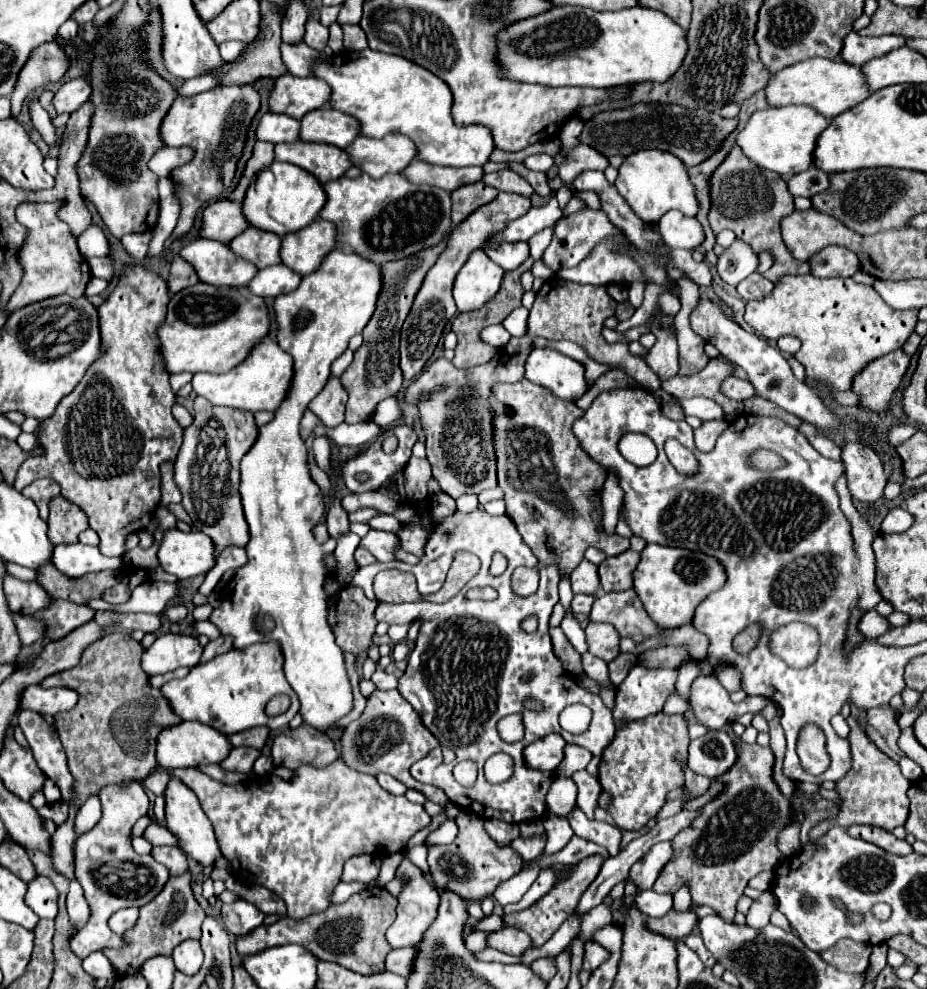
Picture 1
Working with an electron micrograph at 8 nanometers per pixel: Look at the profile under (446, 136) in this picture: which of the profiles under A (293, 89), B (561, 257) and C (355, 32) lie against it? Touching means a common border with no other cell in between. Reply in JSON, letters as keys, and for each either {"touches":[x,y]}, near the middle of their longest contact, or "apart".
{"A":{"touches":[327,84]},"B":"apart","C":{"touches":[355,50]}}

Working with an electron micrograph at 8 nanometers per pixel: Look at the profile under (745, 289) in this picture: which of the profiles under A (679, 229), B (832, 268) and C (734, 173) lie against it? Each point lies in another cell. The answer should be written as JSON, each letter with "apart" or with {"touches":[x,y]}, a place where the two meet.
{"A":"apart","B":"apart","C":{"touches":[767,279]}}

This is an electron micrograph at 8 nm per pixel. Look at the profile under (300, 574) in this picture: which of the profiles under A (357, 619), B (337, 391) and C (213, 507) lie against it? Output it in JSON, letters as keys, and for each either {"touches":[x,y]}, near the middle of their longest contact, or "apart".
{"A":{"touches":[332,630]},"B":{"touches":[319,392]},"C":{"touches":[239,487]}}

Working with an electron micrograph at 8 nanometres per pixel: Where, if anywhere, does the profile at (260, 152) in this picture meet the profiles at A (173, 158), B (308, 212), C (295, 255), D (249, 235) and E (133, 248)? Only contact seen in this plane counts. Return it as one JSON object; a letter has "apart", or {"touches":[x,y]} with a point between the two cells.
{"A":"apart","B":{"touches":[255,178]},"C":"apart","D":"apart","E":"apart"}

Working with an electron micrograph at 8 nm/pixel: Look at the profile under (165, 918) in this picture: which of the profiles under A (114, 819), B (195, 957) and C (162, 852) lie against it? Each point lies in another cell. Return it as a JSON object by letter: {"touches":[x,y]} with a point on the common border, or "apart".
{"A":{"touches":[157,893]},"B":{"touches":[181,942]},"C":{"touches":[179,874]}}

